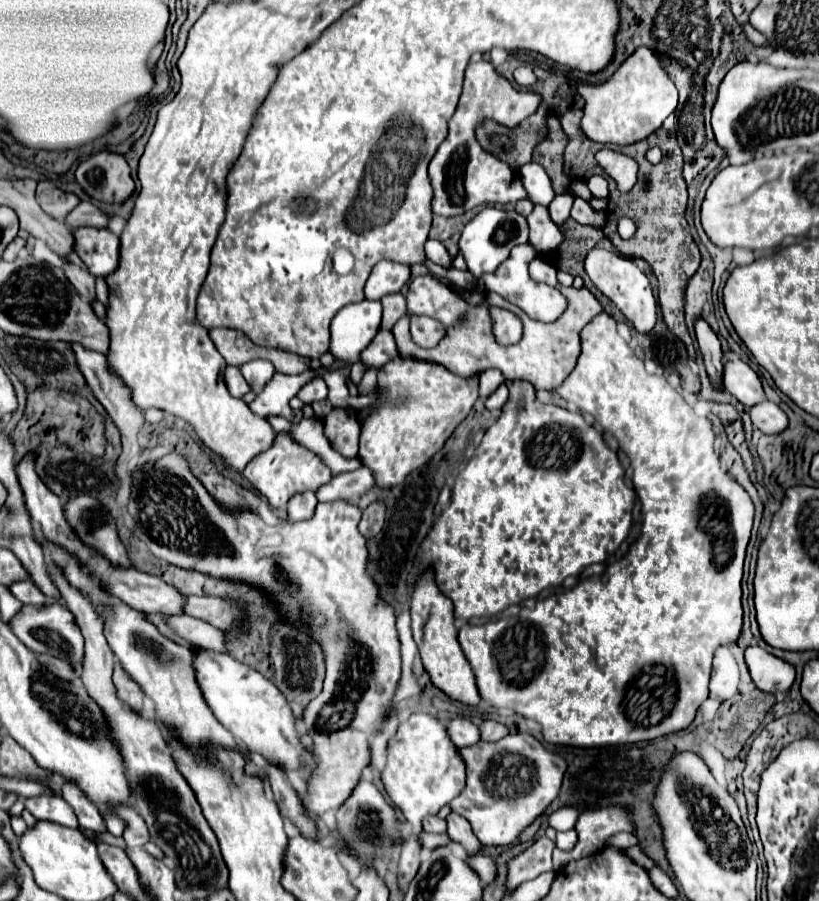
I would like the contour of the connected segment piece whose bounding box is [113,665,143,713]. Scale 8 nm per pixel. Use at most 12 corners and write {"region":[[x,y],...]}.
{"region":[[113,671],[117,697],[135,713],[143,711],[141,687],[121,671]]}

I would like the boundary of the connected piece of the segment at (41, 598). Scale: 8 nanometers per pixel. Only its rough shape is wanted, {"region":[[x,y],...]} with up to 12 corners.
{"region":[[19,581],[9,587],[13,597],[25,605],[43,607],[47,597],[33,581]]}

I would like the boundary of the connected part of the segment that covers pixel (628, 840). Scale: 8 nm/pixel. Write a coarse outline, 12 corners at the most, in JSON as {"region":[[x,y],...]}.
{"region":[[617,833],[609,837],[607,845],[629,849],[639,839],[633,833]]}

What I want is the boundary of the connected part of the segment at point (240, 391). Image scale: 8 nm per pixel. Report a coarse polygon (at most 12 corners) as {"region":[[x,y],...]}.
{"region":[[237,367],[225,369],[225,383],[233,397],[243,397],[251,385]]}

